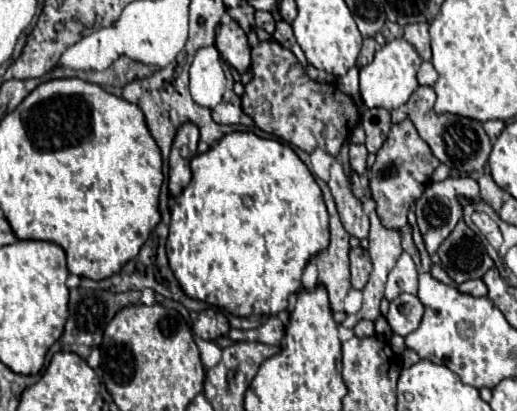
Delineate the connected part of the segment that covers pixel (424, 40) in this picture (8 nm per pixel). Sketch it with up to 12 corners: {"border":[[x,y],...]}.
{"border":[[408,24],[404,38],[430,60],[428,24]]}

